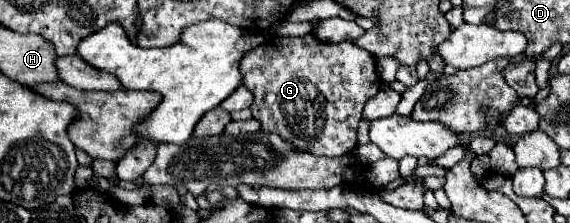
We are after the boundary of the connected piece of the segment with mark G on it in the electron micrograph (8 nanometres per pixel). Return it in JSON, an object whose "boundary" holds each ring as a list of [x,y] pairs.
{"boundary":[[[312,34],[300,38],[274,38],[270,44],[254,48],[246,54],[246,60],[242,60],[242,76],[246,80],[244,86],[254,94],[254,104],[250,110],[262,124],[264,134],[274,132],[296,150],[326,158],[338,158],[350,154],[356,148],[356,132],[362,118],[362,108],[372,96],[376,96],[382,86],[374,56],[370,52],[358,48],[354,42],[324,44]]]}

